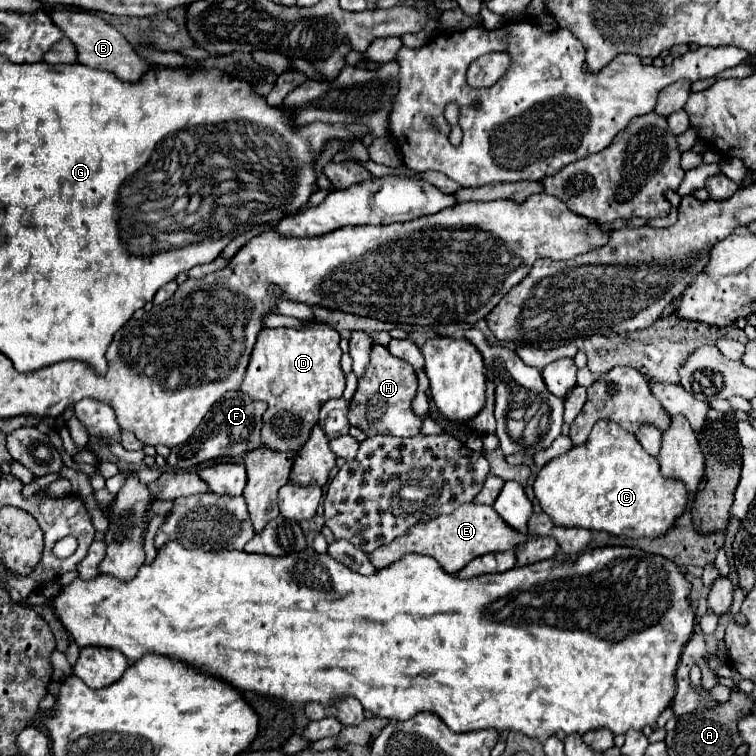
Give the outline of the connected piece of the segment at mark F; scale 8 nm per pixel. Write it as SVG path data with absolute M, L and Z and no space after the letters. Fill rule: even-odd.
M228 391L204 417L204 423L196 429L196 433L182 445L170 451L166 459L170 467L180 467L182 471L196 467L204 461L212 461L218 457L242 457L248 451L260 447L260 429L262 429L262 415L266 411L266 403L252 401L242 391Z

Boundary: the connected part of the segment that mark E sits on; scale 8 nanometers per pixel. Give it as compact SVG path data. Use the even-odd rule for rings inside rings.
M464 503L450 515L440 515L436 519L414 525L406 535L394 539L390 545L376 549L370 555L370 561L376 569L384 569L396 563L406 553L422 553L434 557L446 573L458 573L466 563L470 563L478 555L484 555L488 551L508 551L516 545L522 545L526 539L528 535L522 535L520 531L506 525L506 521L492 507Z

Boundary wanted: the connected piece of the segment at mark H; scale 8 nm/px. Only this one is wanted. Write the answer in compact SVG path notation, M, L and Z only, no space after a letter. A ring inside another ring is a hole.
M374 345L368 371L358 381L358 391L350 401L350 425L360 427L368 437L378 433L388 433L396 437L414 437L420 433L420 427L426 417L420 417L412 409L412 401L416 397L418 381L410 363L394 357L384 345Z

